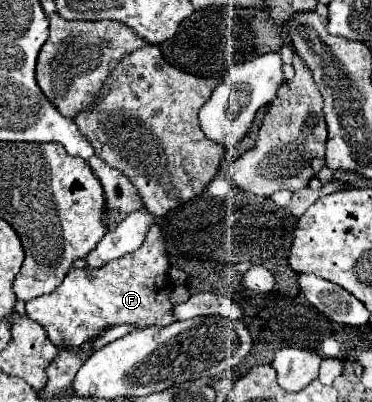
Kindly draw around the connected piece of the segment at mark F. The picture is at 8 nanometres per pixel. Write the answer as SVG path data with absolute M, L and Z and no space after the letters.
M153 224L137 252L125 254L99 270L69 270L55 292L29 300L25 310L45 328L47 338L55 346L81 346L117 324L131 324L139 330L149 326L169 326L175 318L173 304L169 300L173 280L167 278L167 270L169 258L165 240L161 228Z

